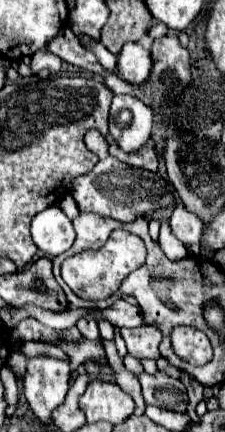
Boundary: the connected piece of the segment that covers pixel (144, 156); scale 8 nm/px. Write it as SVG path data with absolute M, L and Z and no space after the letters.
M151 139L149 145L145 145L145 149L139 149L137 153L125 153L119 145L111 145L109 147L109 153L117 159L121 159L123 163L129 163L129 165L135 165L135 167L143 167L147 171L157 171L159 167L159 157L157 157L157 145L155 141Z

